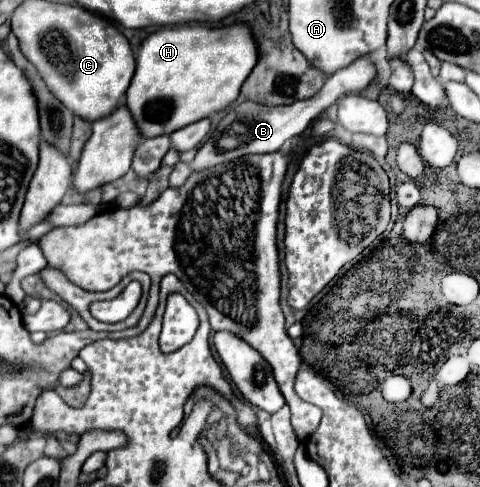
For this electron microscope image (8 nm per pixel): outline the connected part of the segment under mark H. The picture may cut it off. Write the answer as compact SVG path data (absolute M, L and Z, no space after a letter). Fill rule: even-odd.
M243 22L221 28L203 24L163 28L143 40L125 104L145 138L171 134L231 106L257 60L259 44Z

